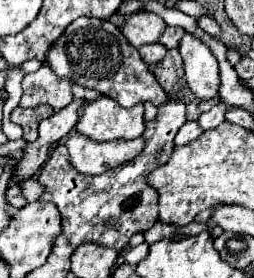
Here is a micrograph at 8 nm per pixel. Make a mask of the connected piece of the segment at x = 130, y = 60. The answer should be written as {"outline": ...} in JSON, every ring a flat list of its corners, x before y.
{"outline":[[89,16,77,18,49,48,47,64,59,78,65,76,73,82,79,82,79,86,93,88,117,100,125,108,131,108,147,100,159,106,161,102,167,100,165,90,159,86,149,66,141,60,137,48,131,46,127,38,123,38,121,30,109,20,99,20]]}

